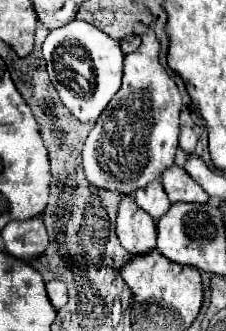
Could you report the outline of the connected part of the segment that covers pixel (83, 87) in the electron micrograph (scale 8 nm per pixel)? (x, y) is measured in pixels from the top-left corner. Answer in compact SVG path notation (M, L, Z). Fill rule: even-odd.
M73 20L67 26L55 28L49 32L49 36L43 42L43 56L47 62L47 70L53 78L55 88L59 90L59 96L63 100L63 104L69 108L69 112L81 120L81 122L95 122L101 112L105 110L105 106L111 102L111 98L115 96L115 92L121 88L121 76L123 76L123 60L125 54L121 50L119 40L107 36L105 32L97 30L95 26L81 22L81 20ZM71 38L75 38L77 42L81 42L83 50L89 54L91 64L93 64L93 82L85 82L85 84L75 84L75 82L67 82L67 72L63 70L63 66L59 66L59 52L63 42L69 42ZM77 88L77 90L75 90Z

